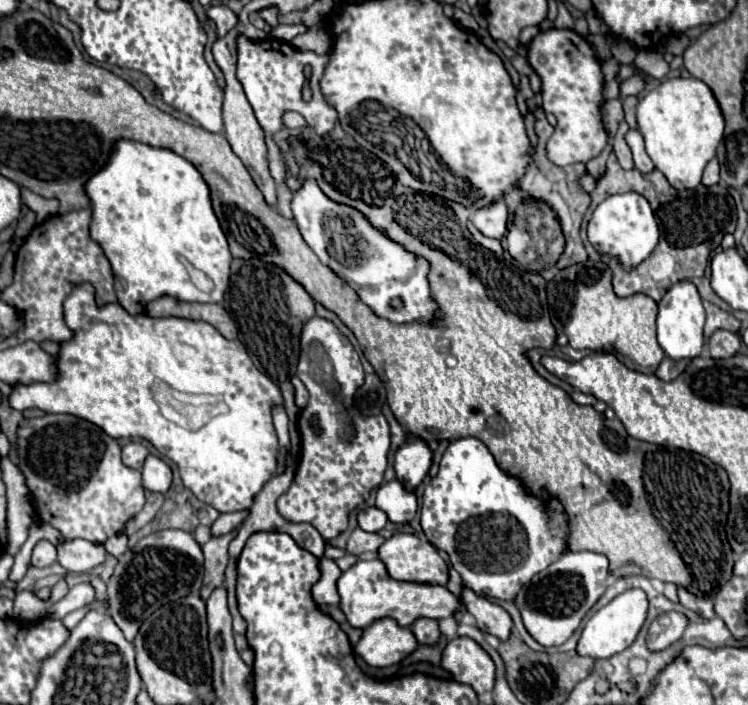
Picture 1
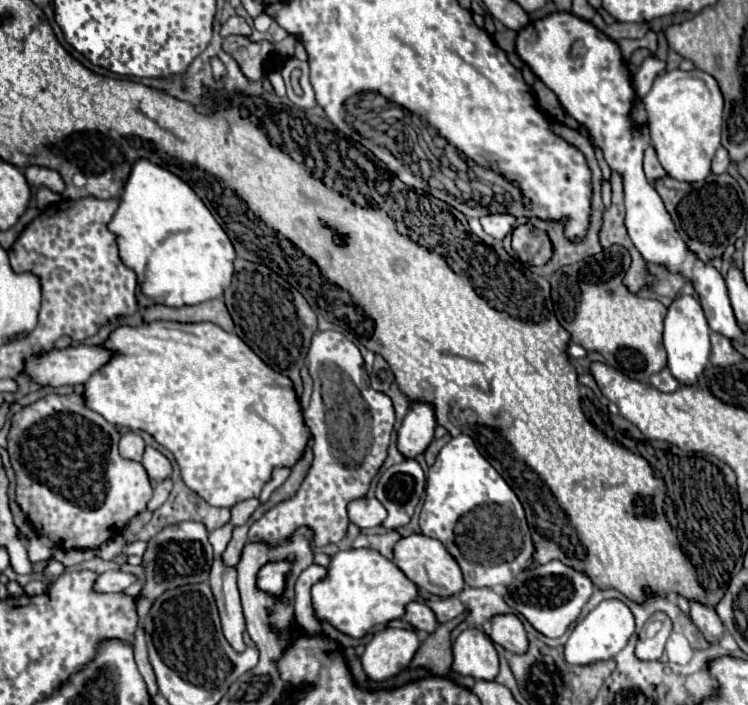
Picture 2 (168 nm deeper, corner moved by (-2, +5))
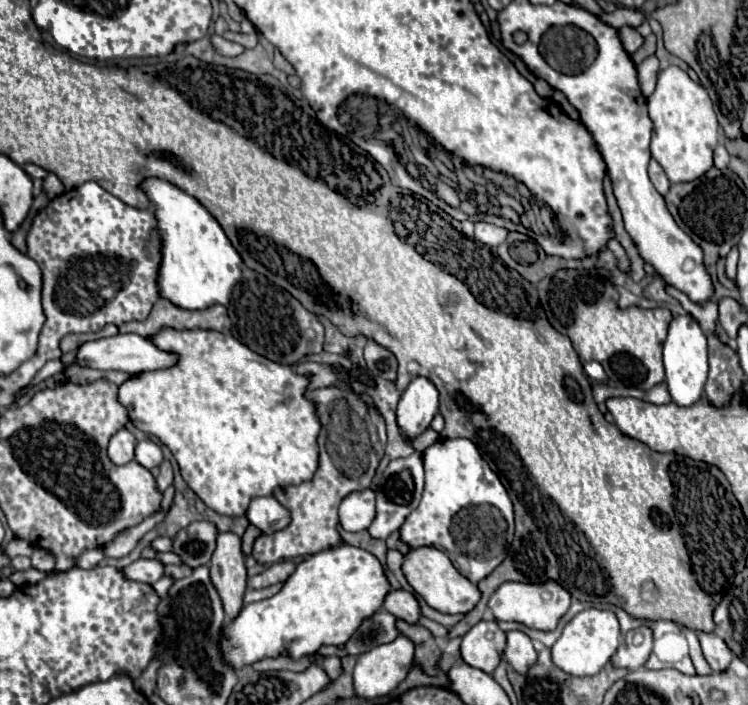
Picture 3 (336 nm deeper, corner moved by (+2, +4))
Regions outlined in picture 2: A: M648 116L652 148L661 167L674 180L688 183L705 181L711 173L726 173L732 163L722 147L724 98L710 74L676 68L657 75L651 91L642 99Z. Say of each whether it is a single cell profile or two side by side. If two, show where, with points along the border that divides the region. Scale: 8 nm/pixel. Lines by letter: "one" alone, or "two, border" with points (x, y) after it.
A: two, border (721, 147), (713, 154), (711, 159), (710, 170), (712, 172)

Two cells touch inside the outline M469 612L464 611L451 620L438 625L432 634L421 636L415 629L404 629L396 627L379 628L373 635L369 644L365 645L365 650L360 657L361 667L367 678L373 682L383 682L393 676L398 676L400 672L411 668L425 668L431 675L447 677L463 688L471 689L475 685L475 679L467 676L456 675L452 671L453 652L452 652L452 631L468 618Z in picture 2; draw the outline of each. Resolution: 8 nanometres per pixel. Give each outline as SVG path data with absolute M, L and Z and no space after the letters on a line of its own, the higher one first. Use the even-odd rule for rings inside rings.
M464 611L451 620L438 625L432 634L423 636L414 659L410 662L411 668L425 668L431 675L447 677L463 688L471 689L475 679L467 676L456 675L452 671L452 631L468 618L469 612Z
M379 628L360 657L367 678L379 683L398 676L410 667L421 638L415 629Z

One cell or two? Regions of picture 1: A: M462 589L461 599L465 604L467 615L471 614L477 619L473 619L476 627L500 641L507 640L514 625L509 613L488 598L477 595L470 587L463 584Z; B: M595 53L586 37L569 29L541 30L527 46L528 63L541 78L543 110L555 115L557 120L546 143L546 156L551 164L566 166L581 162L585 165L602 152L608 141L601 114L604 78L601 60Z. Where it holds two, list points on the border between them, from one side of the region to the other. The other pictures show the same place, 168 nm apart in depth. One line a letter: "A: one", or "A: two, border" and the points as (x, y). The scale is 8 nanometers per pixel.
A: one
B: one

